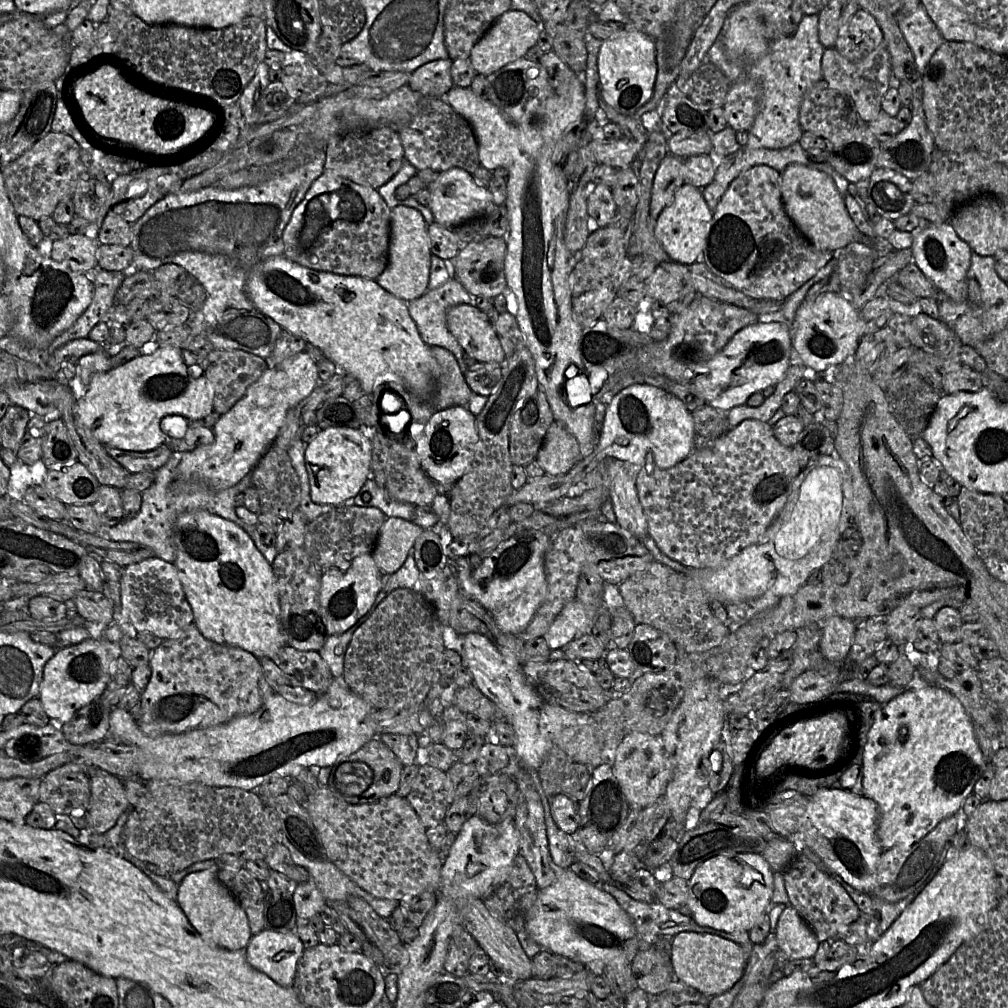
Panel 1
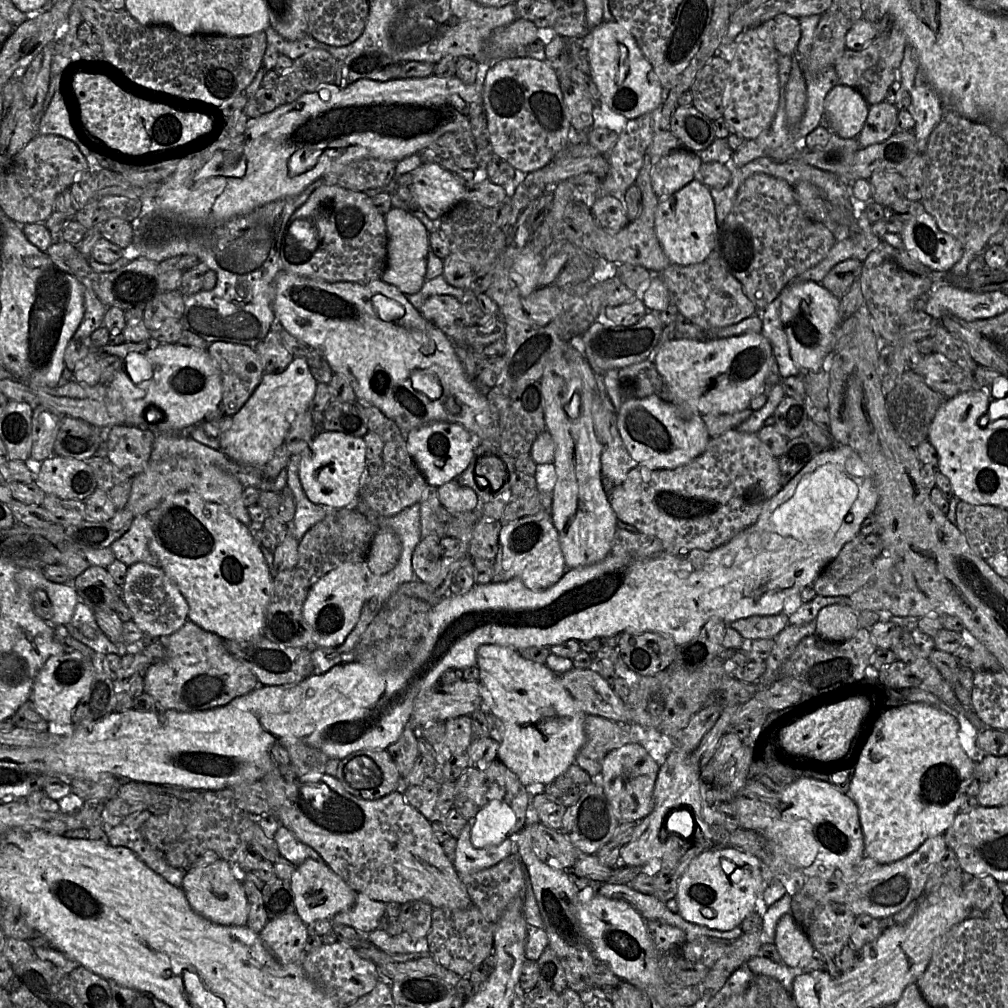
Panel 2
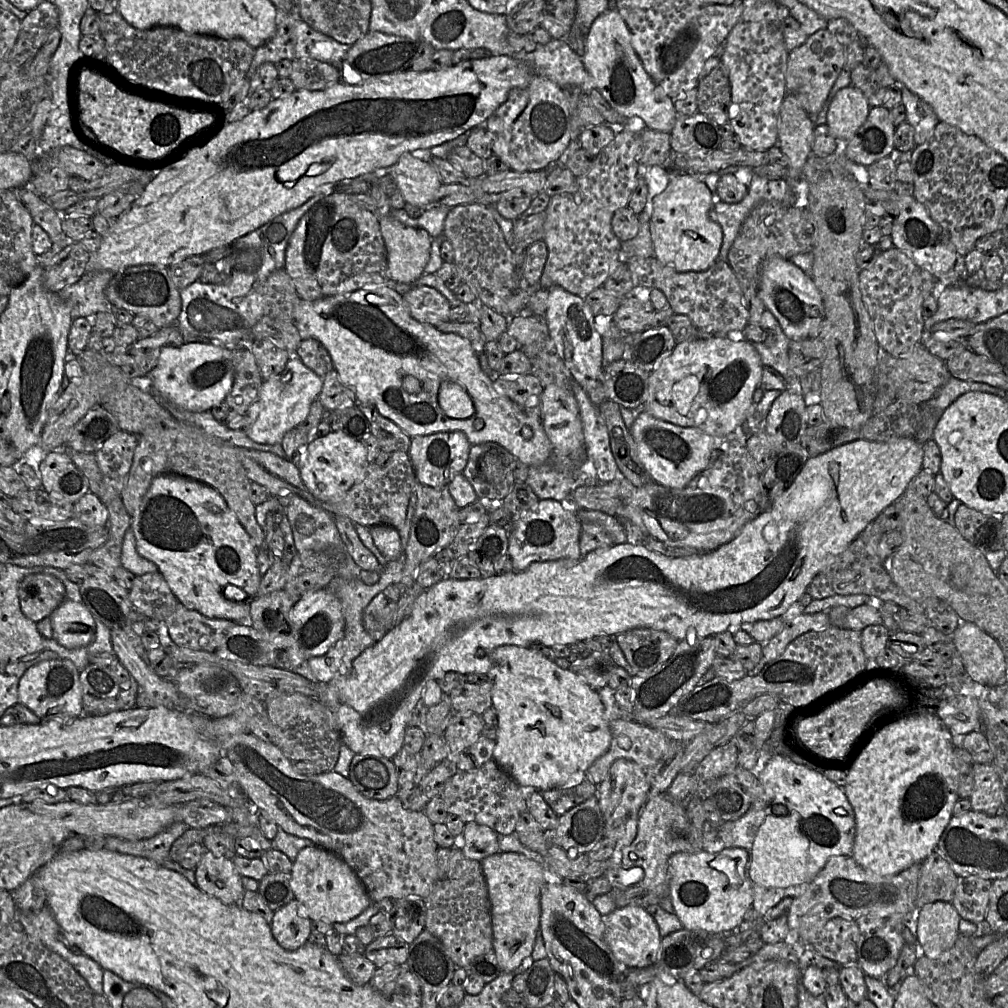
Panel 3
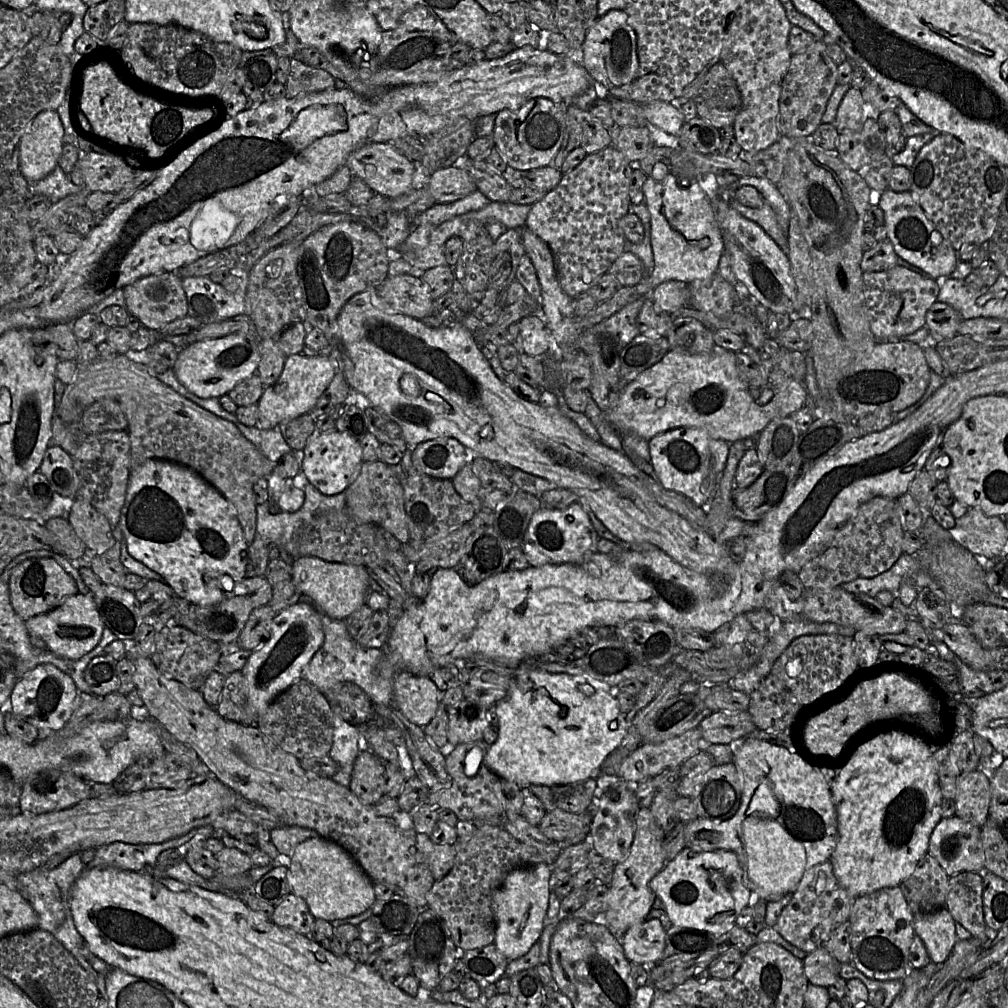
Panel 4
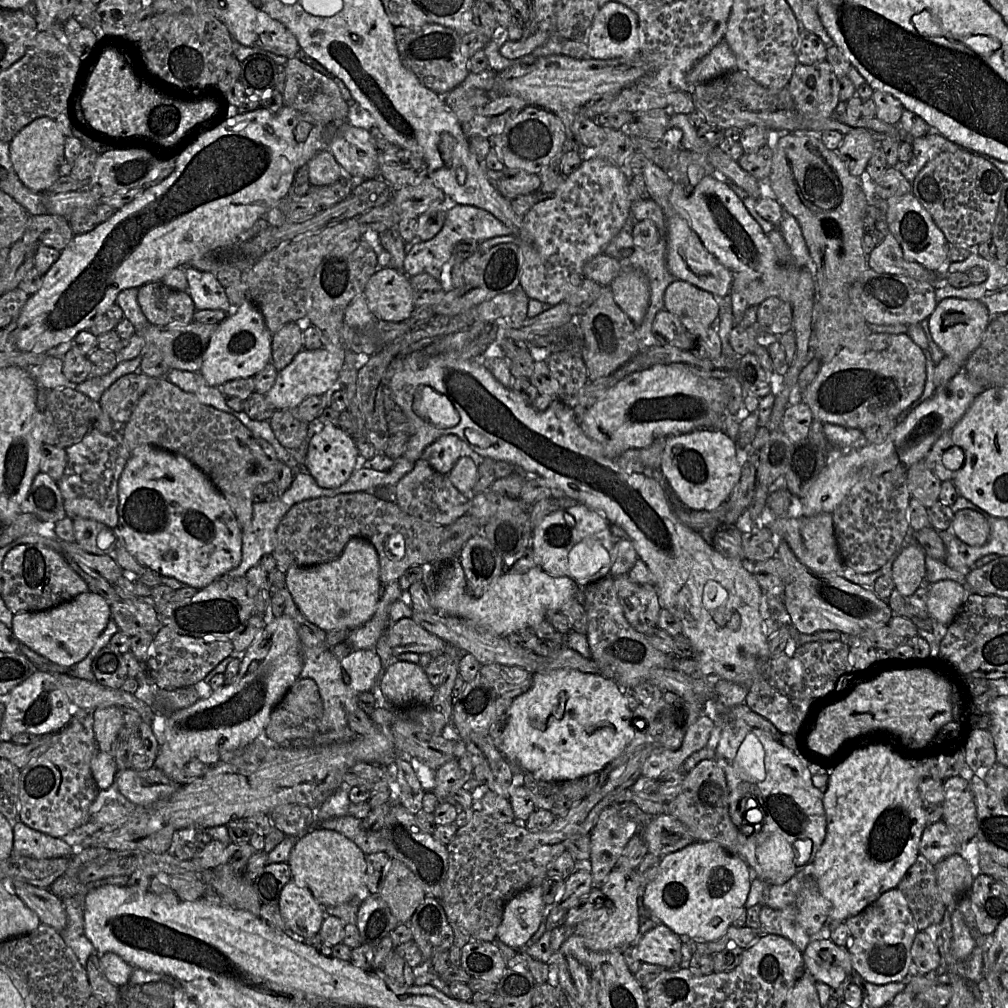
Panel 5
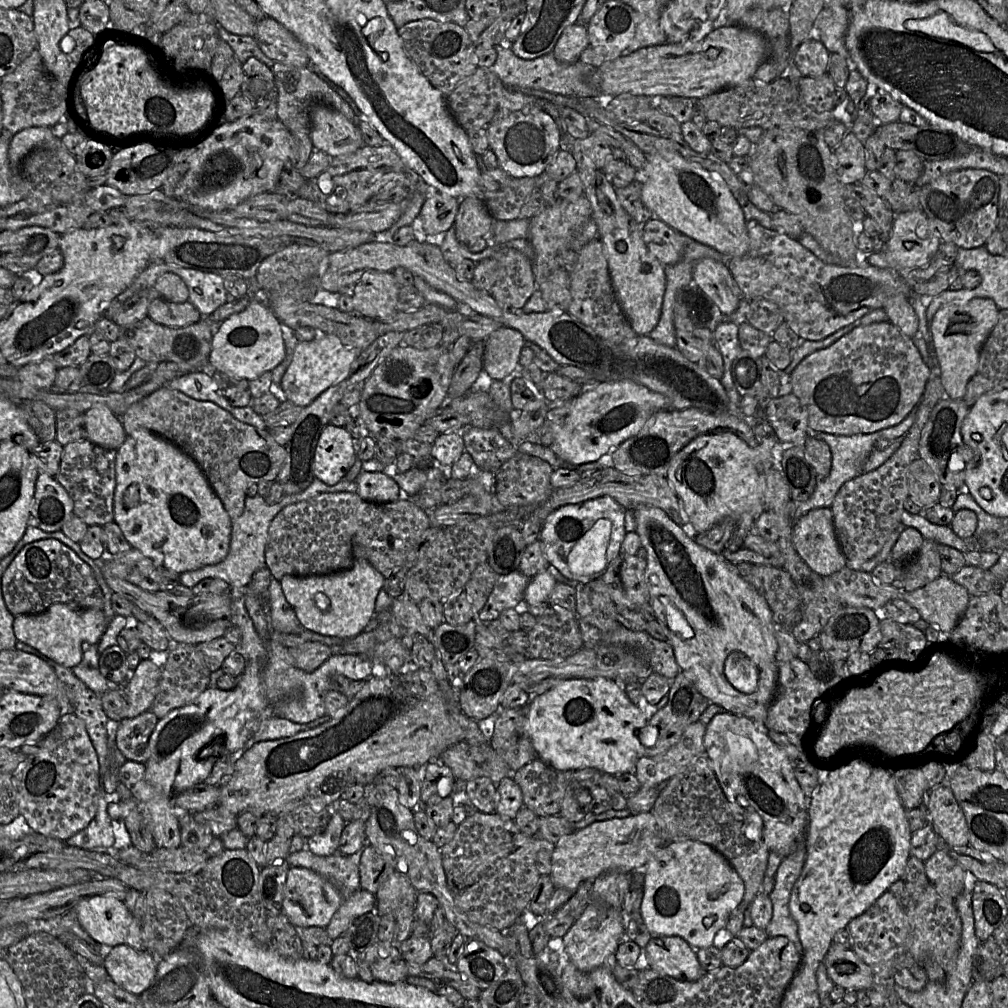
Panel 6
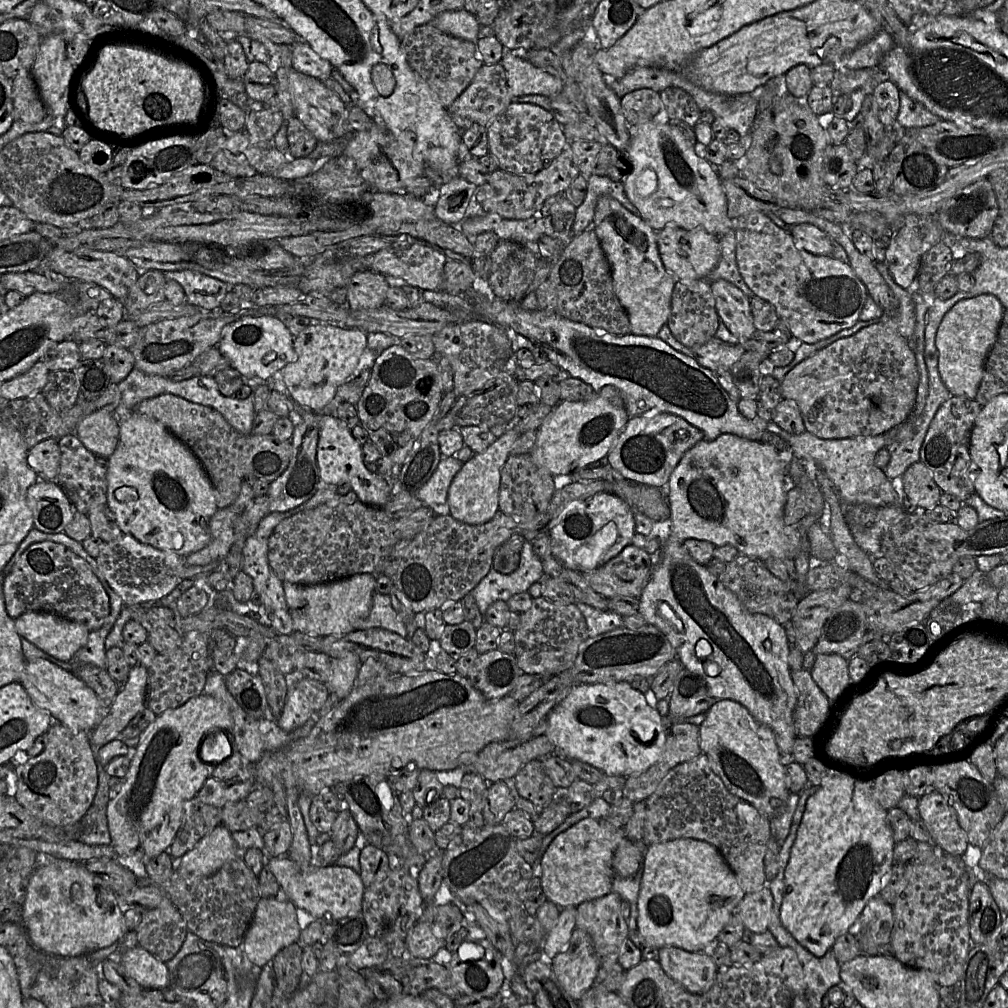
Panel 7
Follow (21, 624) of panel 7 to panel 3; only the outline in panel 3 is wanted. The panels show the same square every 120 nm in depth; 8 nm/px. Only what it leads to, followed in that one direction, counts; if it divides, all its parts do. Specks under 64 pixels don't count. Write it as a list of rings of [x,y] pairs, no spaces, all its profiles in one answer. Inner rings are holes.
[[[64,600],[50,620],[53,639],[68,649],[87,646],[95,637],[95,619],[82,602]]]

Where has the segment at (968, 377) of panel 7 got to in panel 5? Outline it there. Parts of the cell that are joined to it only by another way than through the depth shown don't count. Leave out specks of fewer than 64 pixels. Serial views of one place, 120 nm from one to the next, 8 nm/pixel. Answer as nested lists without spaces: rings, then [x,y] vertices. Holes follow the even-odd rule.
[[[946,298],[937,303],[928,323],[933,340],[944,354],[965,363],[981,344],[991,320],[987,307],[977,300]]]

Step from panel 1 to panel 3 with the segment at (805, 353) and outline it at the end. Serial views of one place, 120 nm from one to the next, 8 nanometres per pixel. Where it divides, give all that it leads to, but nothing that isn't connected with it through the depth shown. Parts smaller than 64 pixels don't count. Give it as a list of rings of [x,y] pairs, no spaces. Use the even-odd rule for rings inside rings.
[[[771,256],[764,261],[759,277],[759,296],[790,341],[807,338],[825,319],[822,297],[813,279],[790,259]]]

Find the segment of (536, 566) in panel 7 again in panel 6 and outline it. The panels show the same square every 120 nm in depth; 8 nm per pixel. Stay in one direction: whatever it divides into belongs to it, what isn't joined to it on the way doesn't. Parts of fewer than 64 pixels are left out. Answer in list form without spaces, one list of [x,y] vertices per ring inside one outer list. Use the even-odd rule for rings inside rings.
[[[518,568],[507,574],[497,574],[494,587],[478,614],[478,621],[499,619],[502,610],[514,608],[522,603],[524,591],[530,579]]]

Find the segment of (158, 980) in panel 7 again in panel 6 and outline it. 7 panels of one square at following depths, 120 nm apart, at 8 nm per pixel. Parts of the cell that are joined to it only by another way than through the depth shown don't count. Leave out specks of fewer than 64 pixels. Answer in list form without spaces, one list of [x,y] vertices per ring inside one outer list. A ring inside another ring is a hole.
[[[126,944],[110,948],[104,957],[103,966],[110,979],[127,992],[140,995],[153,982],[157,971],[158,958],[147,950],[137,950]]]

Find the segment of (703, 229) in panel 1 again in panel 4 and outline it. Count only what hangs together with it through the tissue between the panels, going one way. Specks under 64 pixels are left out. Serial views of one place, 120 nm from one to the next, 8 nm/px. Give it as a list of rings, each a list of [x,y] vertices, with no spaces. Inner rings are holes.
[[[674,174],[662,180],[648,177],[643,188],[645,204],[650,212],[651,246],[654,254],[654,268],[635,286],[622,286],[616,294],[585,318],[579,319],[583,334],[626,305],[643,297],[649,297],[653,288],[667,281],[691,283],[706,280],[718,273],[719,262],[725,250],[725,239],[716,218],[713,206],[699,183],[688,187],[679,185]]]

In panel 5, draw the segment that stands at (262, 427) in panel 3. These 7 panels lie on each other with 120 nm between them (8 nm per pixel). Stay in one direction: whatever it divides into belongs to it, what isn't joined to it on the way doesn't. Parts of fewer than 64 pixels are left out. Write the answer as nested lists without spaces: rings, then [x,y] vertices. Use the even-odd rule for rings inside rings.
[[[326,344],[317,350],[303,348],[291,363],[278,373],[274,385],[266,394],[268,401],[275,410],[291,410],[309,397],[323,395],[337,381],[344,360],[345,349],[341,347]]]

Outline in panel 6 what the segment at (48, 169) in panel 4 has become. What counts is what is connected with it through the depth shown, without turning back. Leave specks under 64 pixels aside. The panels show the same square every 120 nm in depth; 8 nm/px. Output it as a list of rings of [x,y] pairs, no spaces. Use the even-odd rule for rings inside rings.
[[[47,126],[28,127],[15,133],[8,149],[9,163],[14,172],[20,175],[20,164],[32,150],[52,145],[55,140],[60,139]]]

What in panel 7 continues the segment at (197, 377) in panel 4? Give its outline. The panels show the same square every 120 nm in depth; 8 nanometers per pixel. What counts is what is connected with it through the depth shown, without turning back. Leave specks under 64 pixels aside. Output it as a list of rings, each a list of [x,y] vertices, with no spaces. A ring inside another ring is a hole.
[[[270,313],[247,314],[226,325],[217,344],[221,354],[246,380],[267,381],[294,361],[294,337],[276,316]]]

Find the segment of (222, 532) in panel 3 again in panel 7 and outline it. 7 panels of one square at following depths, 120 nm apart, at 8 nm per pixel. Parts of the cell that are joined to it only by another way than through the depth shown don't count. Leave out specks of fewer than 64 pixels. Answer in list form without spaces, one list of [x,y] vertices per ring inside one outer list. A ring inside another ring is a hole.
[[[136,413],[124,416],[120,420],[117,448],[107,460],[107,506],[123,534],[182,557],[208,545],[211,540],[210,519],[218,509],[216,491],[193,452],[162,423]]]

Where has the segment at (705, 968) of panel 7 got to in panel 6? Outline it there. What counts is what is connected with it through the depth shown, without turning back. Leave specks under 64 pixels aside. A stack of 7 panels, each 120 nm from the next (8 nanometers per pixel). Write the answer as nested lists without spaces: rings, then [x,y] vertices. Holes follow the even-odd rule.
[[[652,934],[652,938],[645,947],[645,952],[649,966],[669,977],[685,981],[697,981],[706,973],[698,961],[696,950],[679,936]]]

